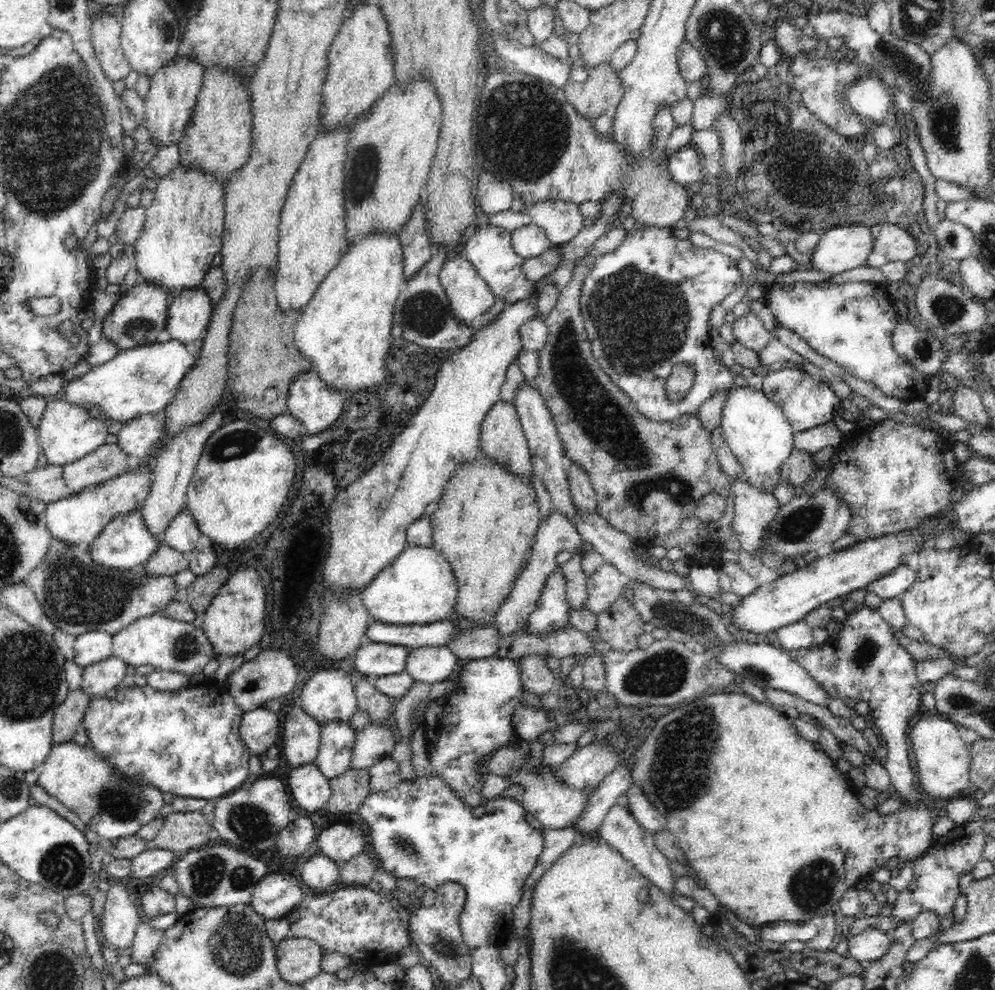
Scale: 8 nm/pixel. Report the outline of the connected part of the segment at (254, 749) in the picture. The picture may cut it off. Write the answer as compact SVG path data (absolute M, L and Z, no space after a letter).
M266 707L243 712L238 735L251 755L260 755L281 741L282 715L276 715Z

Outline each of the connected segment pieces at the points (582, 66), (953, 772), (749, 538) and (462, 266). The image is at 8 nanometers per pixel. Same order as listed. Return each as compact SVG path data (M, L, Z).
M581 58L571 63L570 79L563 86L563 93L567 102L575 108L575 111L584 118L596 119L606 110L614 110L623 97L623 86L619 72L607 62L598 66L588 66Z
M924 711L919 722L910 732L910 742L918 764L918 784L932 798L950 798L960 791L966 791L969 781L971 743L964 742L959 736L959 726L941 717L936 711Z
M734 478L730 490L734 493L735 510L731 532L740 541L741 548L754 556L762 550L762 534L766 534L766 526L778 514L780 504L772 493L760 492L748 481Z
M458 250L442 264L439 279L447 294L449 309L458 323L476 325L482 315L494 306L494 294L463 250Z

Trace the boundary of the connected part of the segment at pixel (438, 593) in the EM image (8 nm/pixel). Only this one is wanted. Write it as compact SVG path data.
M432 546L407 547L361 593L376 621L387 625L429 625L450 618L457 601L457 580L451 564Z

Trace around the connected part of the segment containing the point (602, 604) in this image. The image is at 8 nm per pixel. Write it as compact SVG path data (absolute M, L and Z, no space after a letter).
M605 562L587 577L588 597L584 607L594 615L606 610L622 594L622 588L630 582L613 564Z

